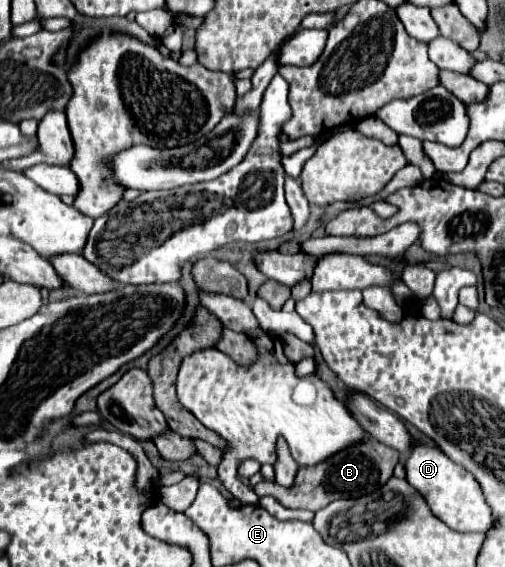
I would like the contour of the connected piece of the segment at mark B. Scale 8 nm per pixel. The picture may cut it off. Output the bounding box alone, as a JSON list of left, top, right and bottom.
[271,435,399,511]

